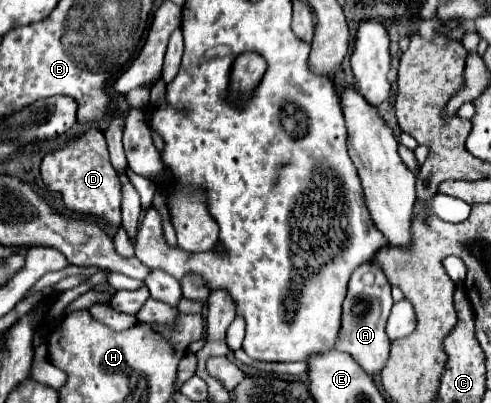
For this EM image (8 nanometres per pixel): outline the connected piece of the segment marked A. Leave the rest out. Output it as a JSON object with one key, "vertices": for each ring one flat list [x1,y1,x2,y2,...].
{"vertices":[[374,263,360,265,348,285,348,295,342,305,342,327,336,337,336,351,348,353,368,375,378,375,390,355,390,341,386,335,386,321,392,309,392,295,390,295,390,283,380,267]]}

